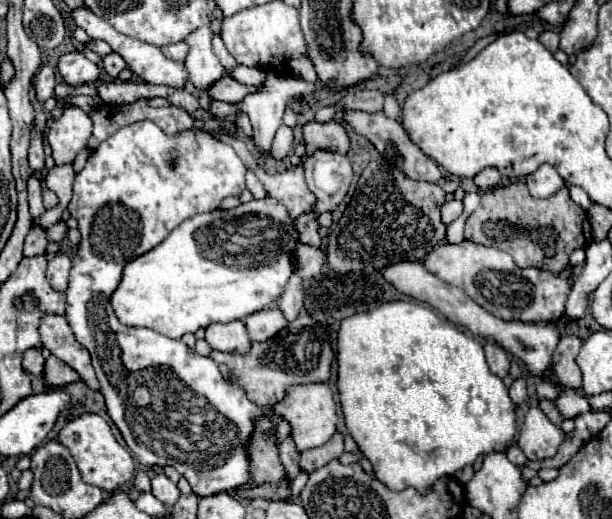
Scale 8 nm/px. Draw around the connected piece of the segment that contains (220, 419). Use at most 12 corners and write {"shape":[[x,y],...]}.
{"shape":[[117,130],[69,212],[65,318],[143,466],[249,482],[229,368],[121,326],[127,262],[245,190],[201,130]]}

